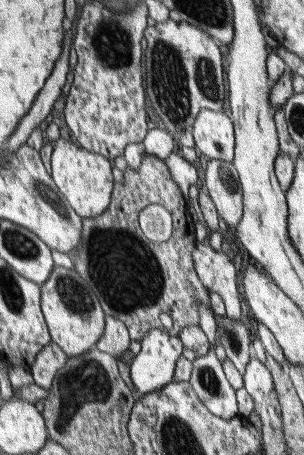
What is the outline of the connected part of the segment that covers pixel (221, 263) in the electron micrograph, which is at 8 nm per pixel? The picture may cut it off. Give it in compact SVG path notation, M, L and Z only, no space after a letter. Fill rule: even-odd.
M208 236L204 240L194 240L190 260L198 282L210 294L220 296L226 316L240 318L240 294L236 290L238 268L234 268L234 262L228 262L222 250L210 248Z

